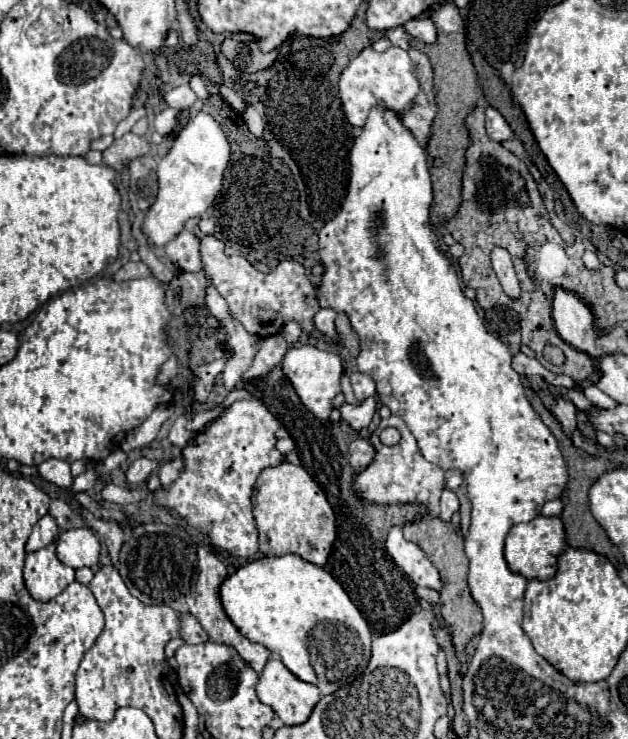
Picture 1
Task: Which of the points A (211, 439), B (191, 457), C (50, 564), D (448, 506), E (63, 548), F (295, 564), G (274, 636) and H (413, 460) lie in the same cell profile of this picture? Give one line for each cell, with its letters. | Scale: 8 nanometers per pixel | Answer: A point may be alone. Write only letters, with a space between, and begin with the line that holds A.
A B
C
D
E
F G
H

